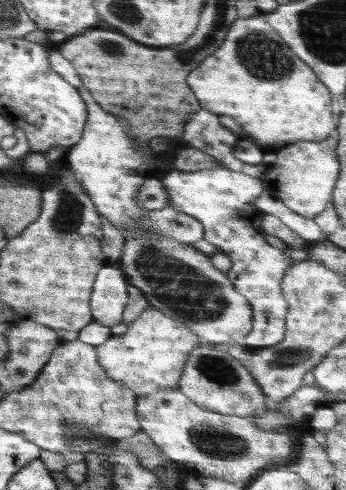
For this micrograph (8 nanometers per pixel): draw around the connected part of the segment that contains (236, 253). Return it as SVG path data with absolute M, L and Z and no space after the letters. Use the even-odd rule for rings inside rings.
M223 165L199 172L169 170L159 175L159 179L168 207L195 218L203 226L204 239L229 257L233 266L226 272L227 280L245 296L253 309L252 330L243 338L243 344L258 348L280 343L285 336L287 316L287 300L281 292L280 282L292 263L306 260L308 254L297 248L279 250L265 240L265 232L261 229L263 214L253 207L253 202L265 190L262 179L229 170Z

